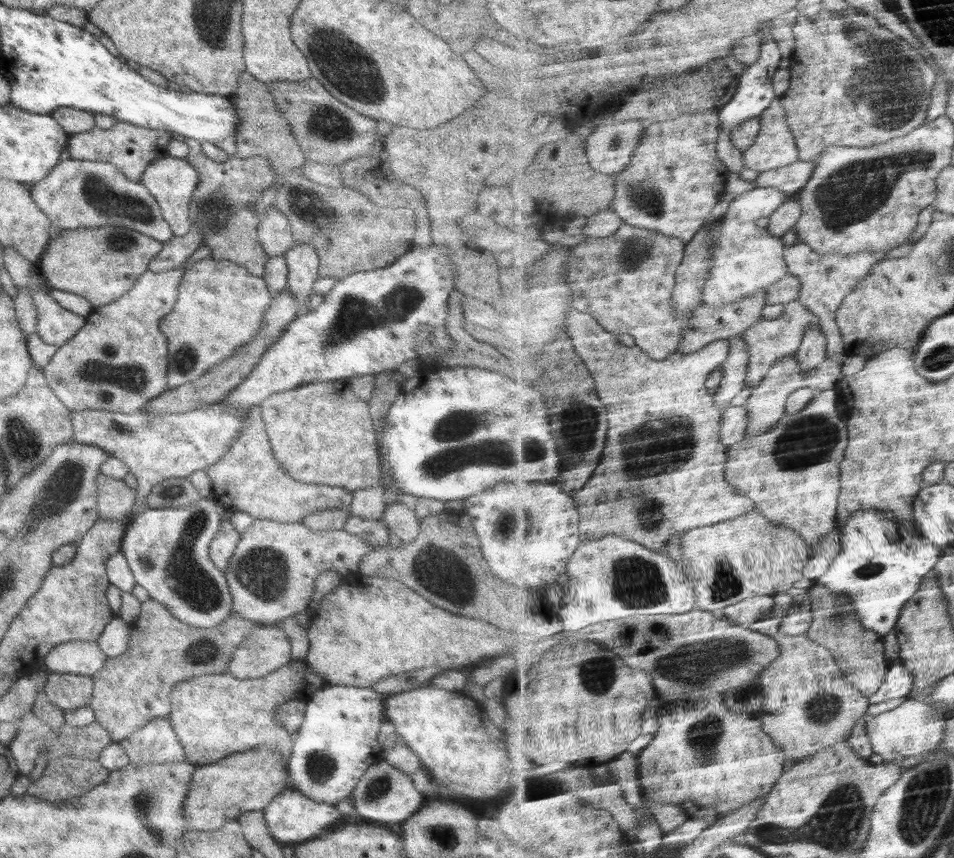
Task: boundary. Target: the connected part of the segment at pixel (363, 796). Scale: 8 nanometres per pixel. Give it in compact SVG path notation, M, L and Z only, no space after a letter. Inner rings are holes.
M385 758L365 770L358 784L351 792L351 798L353 800L354 813L366 820L392 822L392 824L402 823L407 818L410 818L427 800L414 787L411 777L394 768L394 765L391 765Z

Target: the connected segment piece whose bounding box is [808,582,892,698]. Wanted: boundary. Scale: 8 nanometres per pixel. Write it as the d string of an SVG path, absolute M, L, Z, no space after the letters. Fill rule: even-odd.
M818 582L810 590L808 599L814 611L814 622L808 632L809 637L833 652L847 679L866 697L874 696L886 682L892 667L892 660L886 654L884 635L864 628L849 596L834 594L830 588Z

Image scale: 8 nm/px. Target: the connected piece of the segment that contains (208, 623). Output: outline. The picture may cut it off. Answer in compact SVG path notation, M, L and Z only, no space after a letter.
M201 497L198 502L186 508L150 508L147 506L144 510L140 510L135 520L128 524L122 539L120 552L126 558L130 571L132 571L134 579L136 580L136 584L142 586L154 600L163 604L174 618L180 620L180 622L184 624L188 624L188 626L192 626L192 628L214 628L219 626L230 615L230 610L232 608L232 595L230 595L225 574L218 570L209 556L211 540L214 540L214 535L220 530L222 521L221 514L225 509L226 507L216 501L214 497Z

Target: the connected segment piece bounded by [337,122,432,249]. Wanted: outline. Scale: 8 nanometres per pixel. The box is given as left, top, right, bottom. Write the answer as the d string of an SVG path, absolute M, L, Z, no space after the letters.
M378 122L378 128L376 132L380 135L378 142L374 144L374 148L371 149L368 156L358 157L356 160L347 160L342 164L339 164L337 168L340 168L342 184L344 187L348 187L367 196L376 204L376 206L408 206L414 210L416 214L416 222L418 222L418 228L416 228L416 234L412 234L412 246L410 248L430 246L432 244L432 236L430 236L430 220L428 220L428 214L426 214L426 202L422 198L422 194L412 188L412 186L406 186L402 182L396 180L396 176L392 174L390 166L388 166L388 150L386 150L386 138L390 136L392 132L392 126L388 122Z

